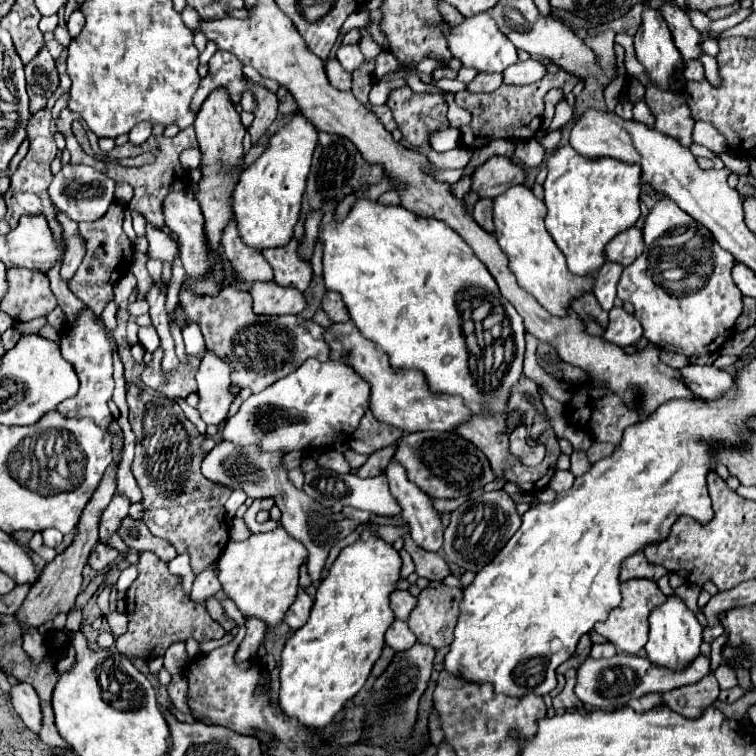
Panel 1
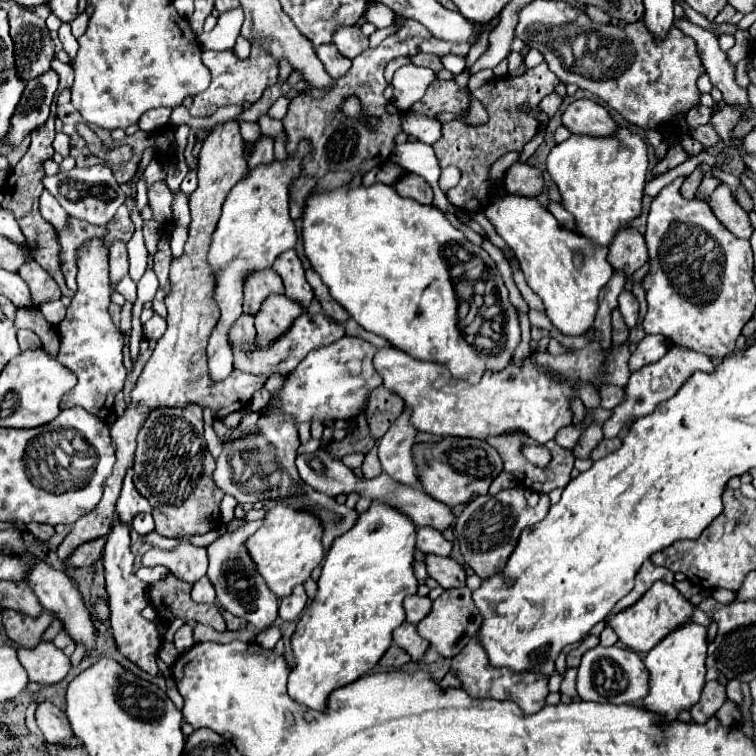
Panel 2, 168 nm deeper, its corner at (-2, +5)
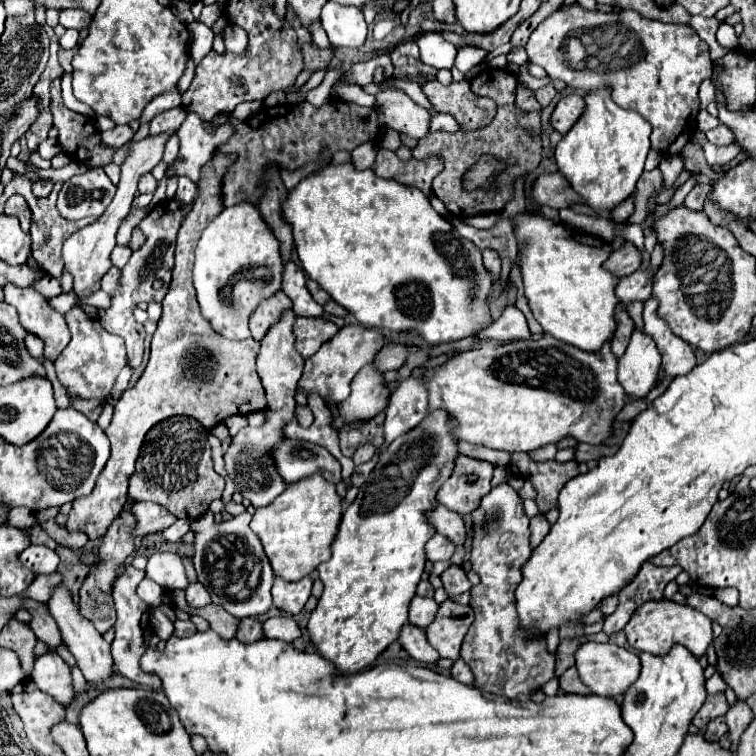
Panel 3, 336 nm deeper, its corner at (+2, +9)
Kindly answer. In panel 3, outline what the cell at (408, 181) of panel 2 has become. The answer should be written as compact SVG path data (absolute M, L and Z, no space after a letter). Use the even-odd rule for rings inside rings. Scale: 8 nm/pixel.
M380 149L376 163L374 163L374 173L382 179L394 179L398 183L410 185L420 189L426 197L432 195L432 181L434 177L442 171L442 157L432 155L430 159L408 159L402 161L394 151Z

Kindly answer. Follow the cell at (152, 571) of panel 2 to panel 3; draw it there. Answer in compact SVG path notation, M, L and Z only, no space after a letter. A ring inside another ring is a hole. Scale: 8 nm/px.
M154 553L148 559L146 577L156 581L162 589L186 589L190 585L182 559L176 553Z

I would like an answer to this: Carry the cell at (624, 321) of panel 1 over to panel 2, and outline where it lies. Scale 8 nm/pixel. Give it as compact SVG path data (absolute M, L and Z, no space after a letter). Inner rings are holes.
M622 291L618 297L618 309L622 311L624 323L628 329L634 329L638 323L638 301L634 299L634 295L630 291Z

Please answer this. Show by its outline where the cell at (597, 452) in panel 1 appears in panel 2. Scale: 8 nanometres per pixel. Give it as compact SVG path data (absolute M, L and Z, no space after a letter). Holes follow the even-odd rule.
M614 437L614 439L602 439L602 441L598 443L598 447L592 451L590 459L592 459L592 461L598 461L598 459L606 457L608 453L616 451L620 445L622 445L622 439L620 439L620 437Z

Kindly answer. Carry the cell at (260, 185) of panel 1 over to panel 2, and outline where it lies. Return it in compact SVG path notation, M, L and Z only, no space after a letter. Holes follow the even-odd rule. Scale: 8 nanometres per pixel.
M308 139L298 143L296 153L288 155L284 161L274 161L270 167L252 167L228 193L218 227L212 237L212 247L208 253L208 261L212 271L216 273L216 291L214 299L220 307L220 321L212 331L206 354L208 373L212 381L221 381L228 377L234 369L233 354L228 347L228 329L242 315L242 283L246 273L254 269L272 267L274 259L296 245L296 227L290 219L288 201L290 187L300 175L302 159L312 151Z

